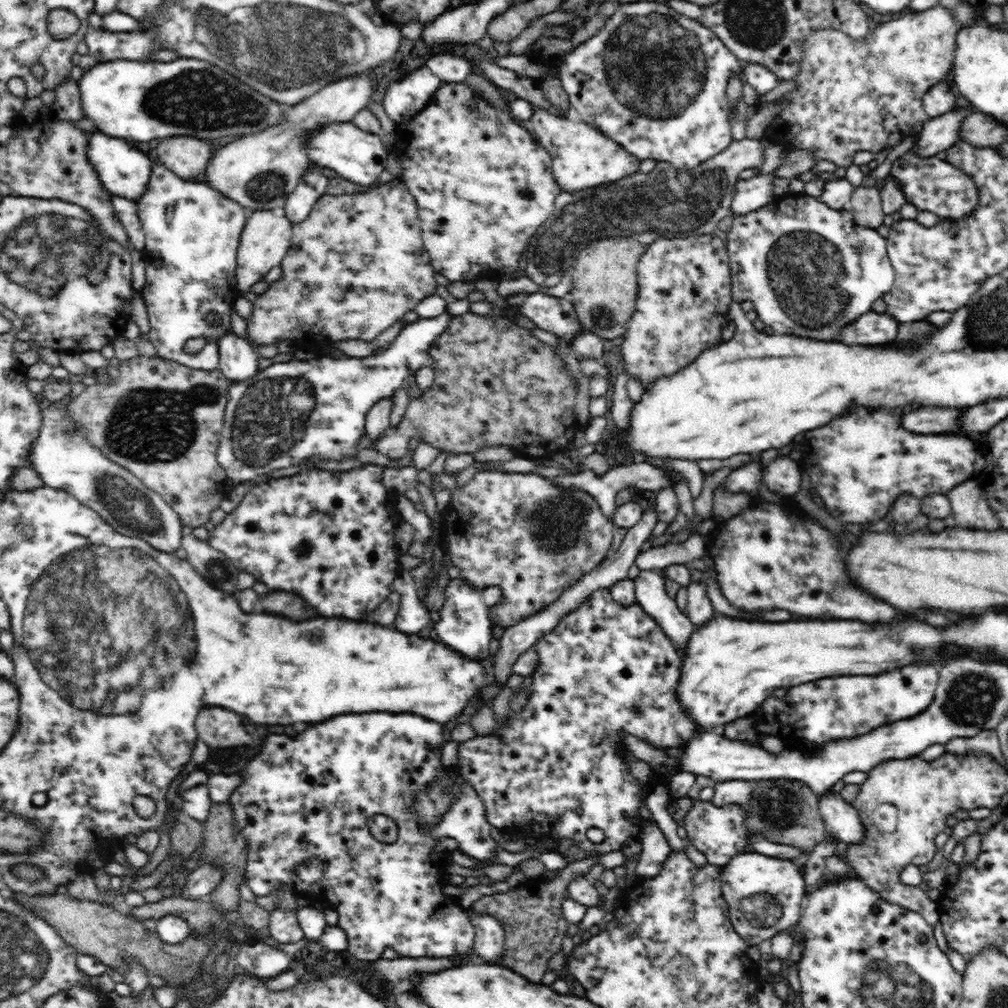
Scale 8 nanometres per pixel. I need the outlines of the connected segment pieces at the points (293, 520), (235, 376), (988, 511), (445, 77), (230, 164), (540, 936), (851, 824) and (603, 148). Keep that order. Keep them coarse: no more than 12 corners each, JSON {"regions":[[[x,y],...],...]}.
{"regions":[[[382,466],[263,480],[208,544],[358,620],[395,589]],[[233,332],[218,339],[219,369],[231,382],[259,372],[257,351]],[[978,475],[954,486],[947,497],[956,524],[996,530]],[[440,51],[427,60],[443,82],[465,82],[472,63]],[[327,84],[266,132],[220,148],[206,184],[251,212],[283,211],[309,136],[350,122],[376,87]],[[621,850],[570,861],[552,879],[486,895],[472,911],[505,930],[498,965],[534,984],[562,949],[568,884],[625,867]],[[826,789],[819,797],[825,830],[859,845],[865,830],[858,810]],[[533,105],[529,120],[563,191],[638,172],[587,122]]]}

